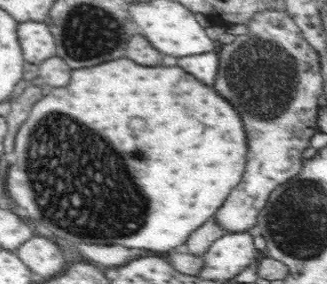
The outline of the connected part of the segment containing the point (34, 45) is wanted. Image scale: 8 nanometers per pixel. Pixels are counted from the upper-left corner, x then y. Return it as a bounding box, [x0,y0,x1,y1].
[18,21,57,65]

